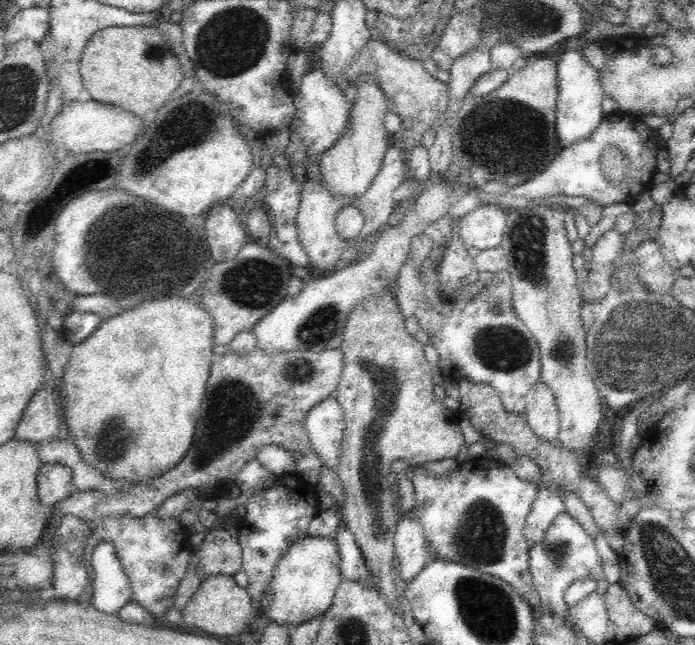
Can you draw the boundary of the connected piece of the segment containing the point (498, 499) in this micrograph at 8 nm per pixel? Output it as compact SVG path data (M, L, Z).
M487 453L477 457L467 458L456 469L448 474L440 476L439 478L434 477L432 474L424 473L424 471L420 469L419 464L410 464L408 472L403 476L406 476L412 481L416 494L416 504L410 510L405 512L406 517L416 519L422 523L422 527L424 527L424 535L426 535L428 551L430 551L432 559L444 558L452 560L458 564L464 564L470 568L494 575L496 578L507 582L518 594L522 596L525 596L533 588L533 578L529 571L529 552L531 546L528 545L528 539L526 539L526 535L524 535L524 526L526 526L526 520L529 512L531 511L533 500L538 494L540 484L534 481L518 478L518 476L514 474L514 471L505 464L504 461L500 461L494 456L494 454Z

